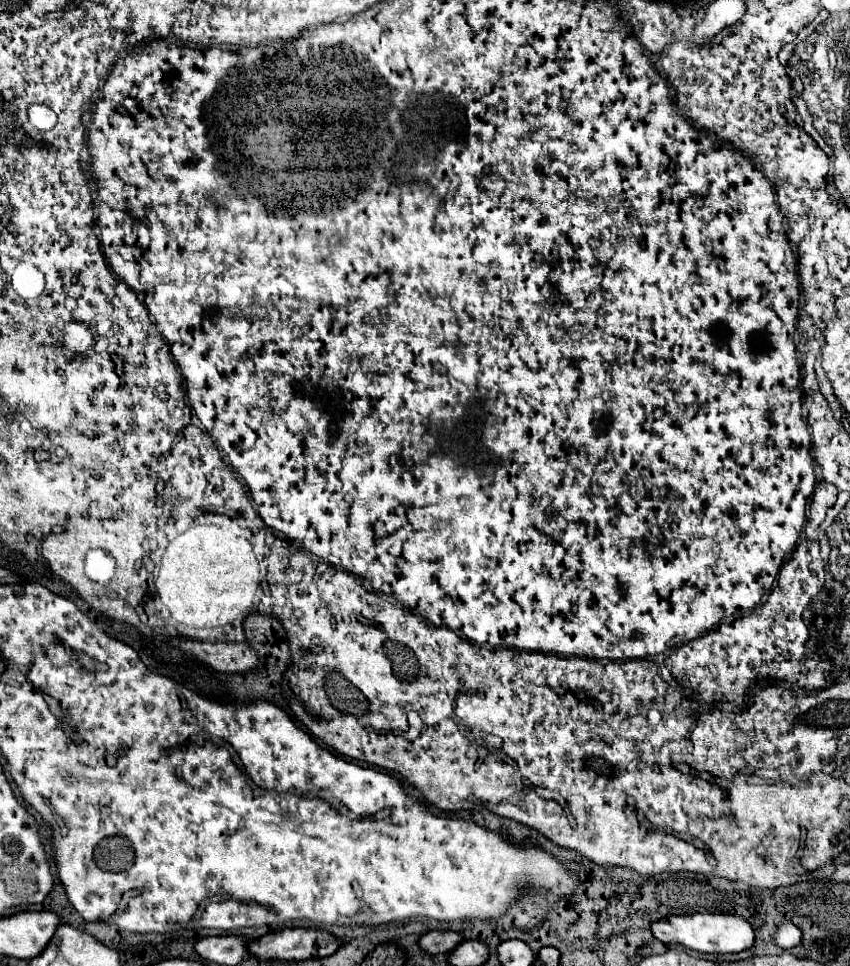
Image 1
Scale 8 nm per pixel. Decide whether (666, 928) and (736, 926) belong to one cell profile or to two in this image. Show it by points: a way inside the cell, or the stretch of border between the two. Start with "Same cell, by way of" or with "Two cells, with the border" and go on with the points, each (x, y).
Same cell, by way of (701, 933)

